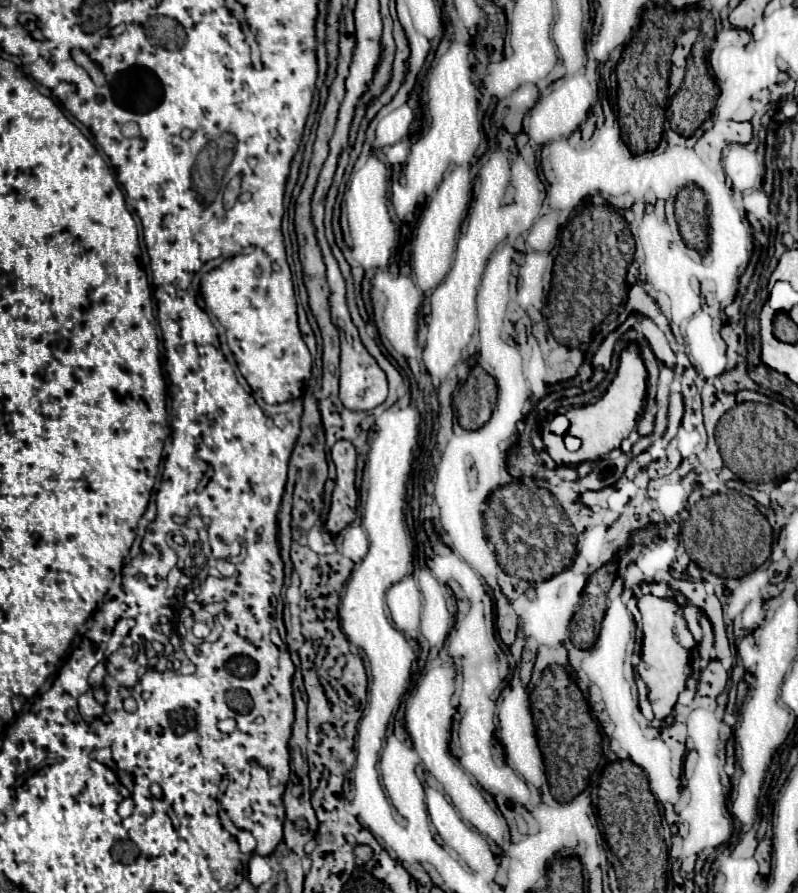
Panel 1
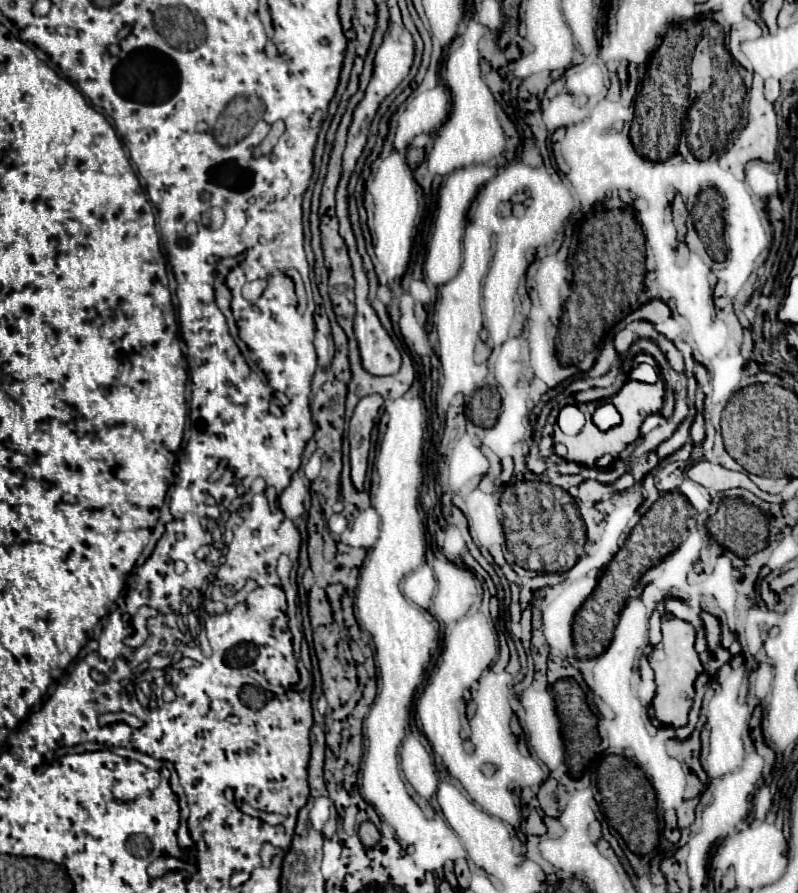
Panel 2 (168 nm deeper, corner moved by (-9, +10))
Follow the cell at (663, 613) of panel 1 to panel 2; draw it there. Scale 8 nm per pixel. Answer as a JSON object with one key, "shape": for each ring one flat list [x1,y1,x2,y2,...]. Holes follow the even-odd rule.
{"shape":[[672,614,662,616,662,642,658,642,648,654,648,662,656,674,656,696,652,706,656,710,656,720,660,724,682,726,688,720,688,710,694,700,694,680,702,672,700,658,694,650,696,628]]}

